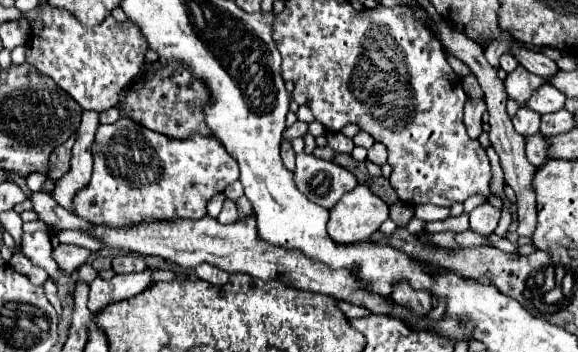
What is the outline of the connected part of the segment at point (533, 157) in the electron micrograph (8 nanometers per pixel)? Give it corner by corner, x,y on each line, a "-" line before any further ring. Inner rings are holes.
542,134
526,138
526,158
532,166
540,166
546,160
546,142

